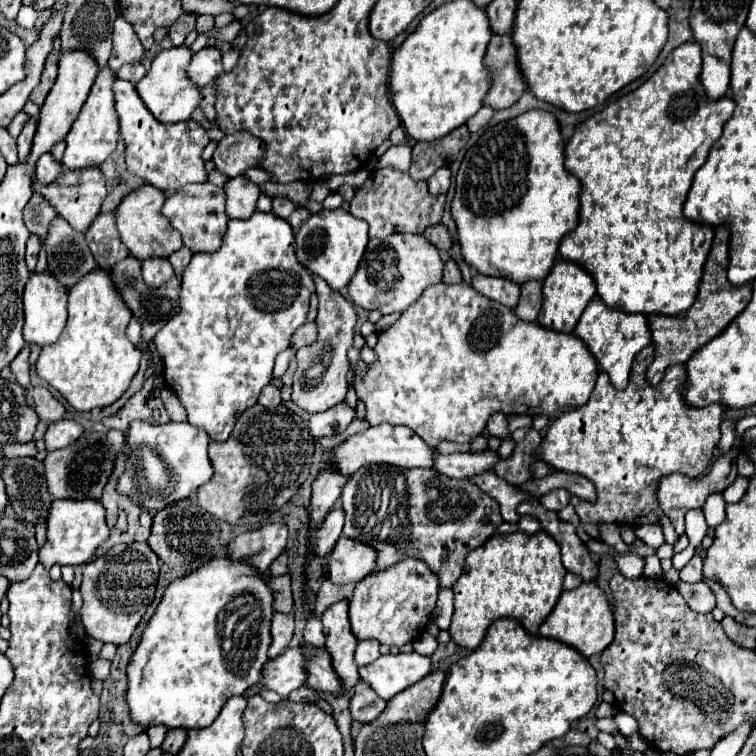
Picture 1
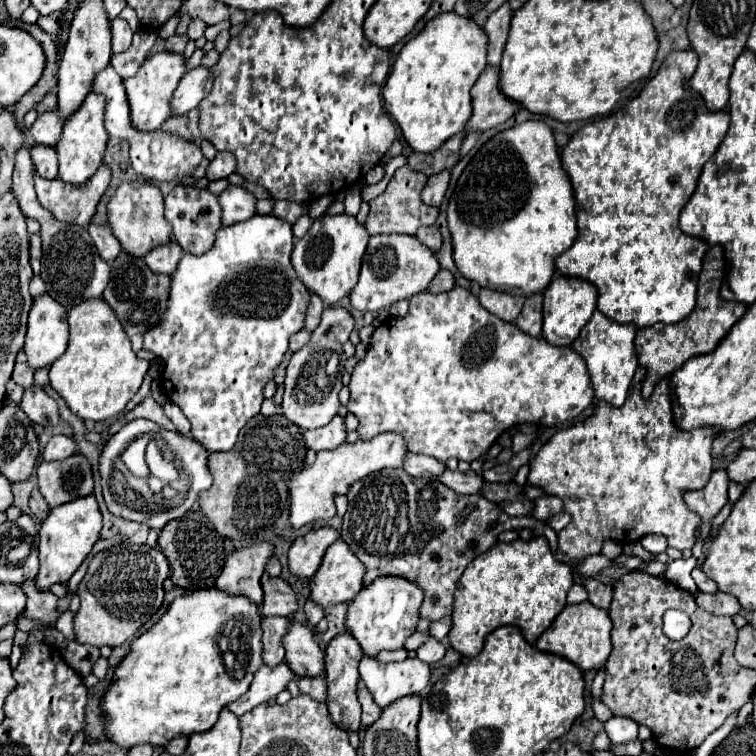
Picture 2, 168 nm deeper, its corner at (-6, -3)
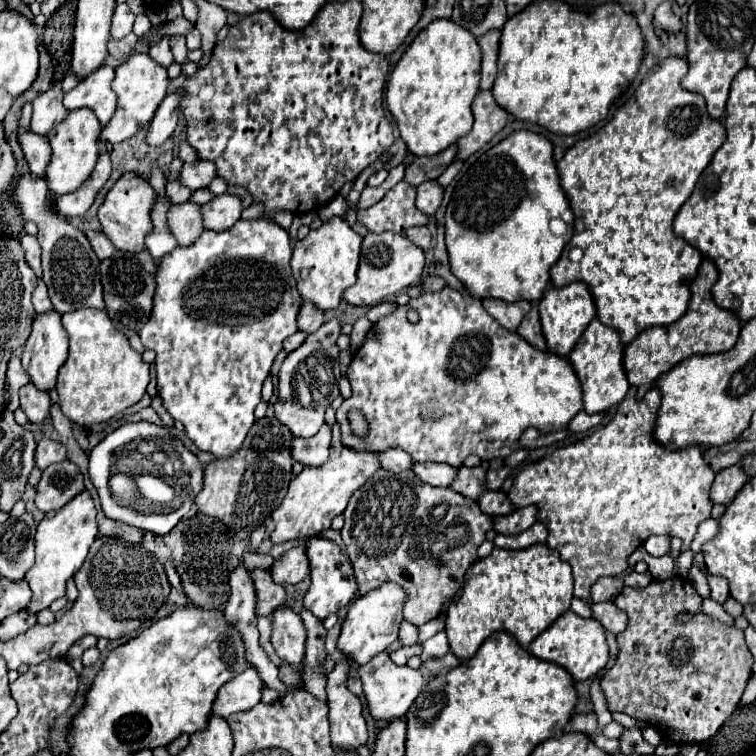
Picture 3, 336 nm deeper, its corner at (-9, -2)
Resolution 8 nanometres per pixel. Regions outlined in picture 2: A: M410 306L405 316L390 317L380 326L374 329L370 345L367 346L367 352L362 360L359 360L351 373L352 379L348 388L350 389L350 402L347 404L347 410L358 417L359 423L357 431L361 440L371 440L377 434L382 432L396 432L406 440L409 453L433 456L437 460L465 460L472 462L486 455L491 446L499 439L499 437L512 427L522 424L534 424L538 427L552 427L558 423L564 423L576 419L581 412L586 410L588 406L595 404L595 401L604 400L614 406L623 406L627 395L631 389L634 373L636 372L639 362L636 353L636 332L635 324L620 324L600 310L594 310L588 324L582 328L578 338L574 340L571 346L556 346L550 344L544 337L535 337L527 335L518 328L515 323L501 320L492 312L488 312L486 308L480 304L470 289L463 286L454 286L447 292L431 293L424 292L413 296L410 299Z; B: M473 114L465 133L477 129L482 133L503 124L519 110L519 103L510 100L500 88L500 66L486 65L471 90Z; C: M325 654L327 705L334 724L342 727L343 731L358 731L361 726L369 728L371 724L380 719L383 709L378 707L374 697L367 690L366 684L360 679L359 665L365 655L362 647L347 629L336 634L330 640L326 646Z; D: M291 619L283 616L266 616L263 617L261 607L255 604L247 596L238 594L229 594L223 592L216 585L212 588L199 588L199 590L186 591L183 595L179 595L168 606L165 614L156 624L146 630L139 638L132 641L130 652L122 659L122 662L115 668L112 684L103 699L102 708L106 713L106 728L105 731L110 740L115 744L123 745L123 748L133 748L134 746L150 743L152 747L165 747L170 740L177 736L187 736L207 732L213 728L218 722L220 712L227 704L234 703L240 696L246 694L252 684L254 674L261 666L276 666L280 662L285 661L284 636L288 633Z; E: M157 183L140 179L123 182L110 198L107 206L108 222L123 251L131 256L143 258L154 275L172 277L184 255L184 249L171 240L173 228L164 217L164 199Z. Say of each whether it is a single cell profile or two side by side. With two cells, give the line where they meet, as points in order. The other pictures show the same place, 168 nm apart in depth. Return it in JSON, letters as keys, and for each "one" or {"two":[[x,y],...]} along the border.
{"A":{"two":[[571,346],[584,361],[596,399]]},"B":"one","C":{"two":[[359,678],[356,685],[356,693],[360,704],[361,725]]},"D":{"two":[[263,617],[261,635],[263,652],[261,657],[265,664]]},"E":{"two":[[171,240],[158,247],[154,247],[145,257]]}}

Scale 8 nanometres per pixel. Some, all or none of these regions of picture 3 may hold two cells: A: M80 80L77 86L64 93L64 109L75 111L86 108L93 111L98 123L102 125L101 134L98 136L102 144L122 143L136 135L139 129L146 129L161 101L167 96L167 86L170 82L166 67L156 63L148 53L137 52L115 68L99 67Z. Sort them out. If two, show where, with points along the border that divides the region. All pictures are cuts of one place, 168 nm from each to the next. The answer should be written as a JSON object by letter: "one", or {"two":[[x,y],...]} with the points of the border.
{"A":{"two":[[114,68],[110,87],[116,96],[116,107],[109,120],[102,126]]}}

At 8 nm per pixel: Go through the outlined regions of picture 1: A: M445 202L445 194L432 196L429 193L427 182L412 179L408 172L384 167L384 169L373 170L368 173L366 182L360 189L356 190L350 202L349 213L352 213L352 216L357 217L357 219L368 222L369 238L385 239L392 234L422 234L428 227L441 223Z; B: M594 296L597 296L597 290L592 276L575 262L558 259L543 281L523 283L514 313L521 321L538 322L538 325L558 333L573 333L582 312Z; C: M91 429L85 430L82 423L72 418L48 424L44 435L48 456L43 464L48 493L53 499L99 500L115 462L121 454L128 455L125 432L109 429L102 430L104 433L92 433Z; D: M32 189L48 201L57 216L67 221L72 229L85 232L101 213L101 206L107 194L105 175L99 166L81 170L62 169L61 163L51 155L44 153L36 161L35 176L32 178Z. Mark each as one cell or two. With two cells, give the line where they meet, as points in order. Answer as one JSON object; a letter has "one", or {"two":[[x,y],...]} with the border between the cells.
{"A":"one","B":{"two":[[541,282],[542,299],[536,317],[537,321]]},"C":{"two":[[85,430],[75,441],[48,453]]},"D":{"two":[[62,169],[58,176],[47,184],[41,183],[34,178]]}}

